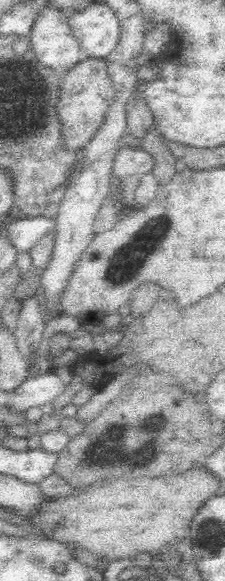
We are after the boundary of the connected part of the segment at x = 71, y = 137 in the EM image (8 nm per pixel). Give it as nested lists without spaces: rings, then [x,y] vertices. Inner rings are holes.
[[[89,58],[81,64],[77,64],[77,68],[73,68],[63,76],[61,94],[59,94],[59,102],[57,102],[55,110],[57,110],[57,116],[61,122],[59,146],[67,152],[77,153],[77,150],[81,152],[89,144],[99,130],[107,108],[115,101],[115,89],[113,89],[105,64],[104,59]]]

